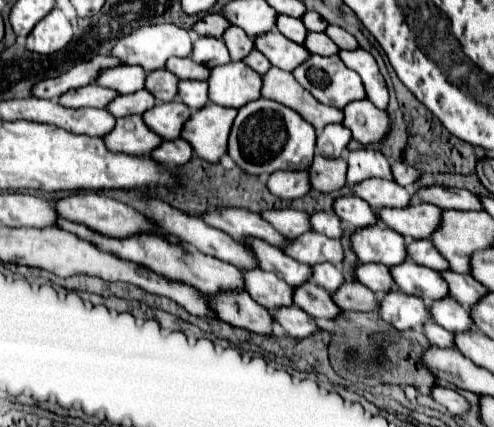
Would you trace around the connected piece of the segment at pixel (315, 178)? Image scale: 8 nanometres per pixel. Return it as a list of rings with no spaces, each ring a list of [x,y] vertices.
[[[314,156],[314,162],[308,174],[310,174],[312,190],[318,190],[318,192],[340,190],[346,184],[346,160]]]

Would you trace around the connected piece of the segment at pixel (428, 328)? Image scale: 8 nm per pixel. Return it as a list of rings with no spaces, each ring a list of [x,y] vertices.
[[[426,322],[424,326],[422,326],[422,334],[428,338],[428,342],[430,344],[434,344],[434,346],[452,346],[454,348],[454,344],[452,344],[452,334],[450,332],[446,332],[442,326],[438,326],[438,324],[434,324],[434,322]]]

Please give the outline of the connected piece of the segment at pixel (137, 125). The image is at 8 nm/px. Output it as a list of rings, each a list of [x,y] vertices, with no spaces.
[[[140,116],[118,118],[114,130],[104,136],[106,148],[110,152],[124,152],[130,156],[146,156],[150,154],[162,140],[152,130],[146,128]]]

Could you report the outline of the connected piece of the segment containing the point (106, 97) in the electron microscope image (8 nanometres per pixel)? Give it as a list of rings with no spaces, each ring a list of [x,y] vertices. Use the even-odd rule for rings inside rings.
[[[96,84],[82,86],[78,90],[70,90],[62,94],[60,104],[66,108],[104,108],[118,92],[110,88],[100,88]]]

